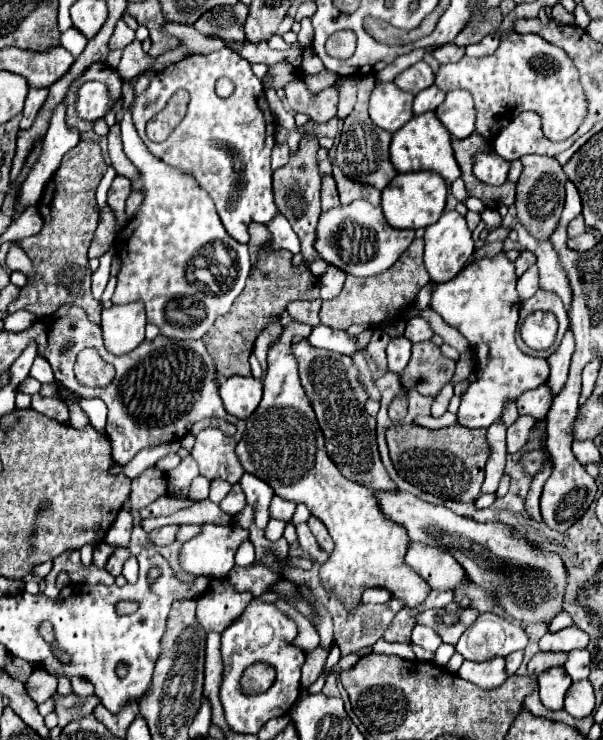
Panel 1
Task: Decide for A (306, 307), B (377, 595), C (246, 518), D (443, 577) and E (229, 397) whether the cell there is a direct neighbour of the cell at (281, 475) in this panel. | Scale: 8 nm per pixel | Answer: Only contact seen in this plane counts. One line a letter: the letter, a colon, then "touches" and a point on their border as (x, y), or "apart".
A: touches (303, 322)
B: touches (376, 586)
C: apart
D: touches (415, 571)
E: touches (260, 401)

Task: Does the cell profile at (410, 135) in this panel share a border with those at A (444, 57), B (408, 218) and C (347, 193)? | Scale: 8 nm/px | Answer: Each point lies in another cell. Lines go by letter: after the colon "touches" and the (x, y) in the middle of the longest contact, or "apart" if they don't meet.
A: apart
B: touches (427, 170)
C: apart

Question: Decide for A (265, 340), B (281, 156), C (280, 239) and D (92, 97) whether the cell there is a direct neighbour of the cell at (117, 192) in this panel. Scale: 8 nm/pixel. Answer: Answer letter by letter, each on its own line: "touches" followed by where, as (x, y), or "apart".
A: apart
B: apart
C: apart
D: apart

